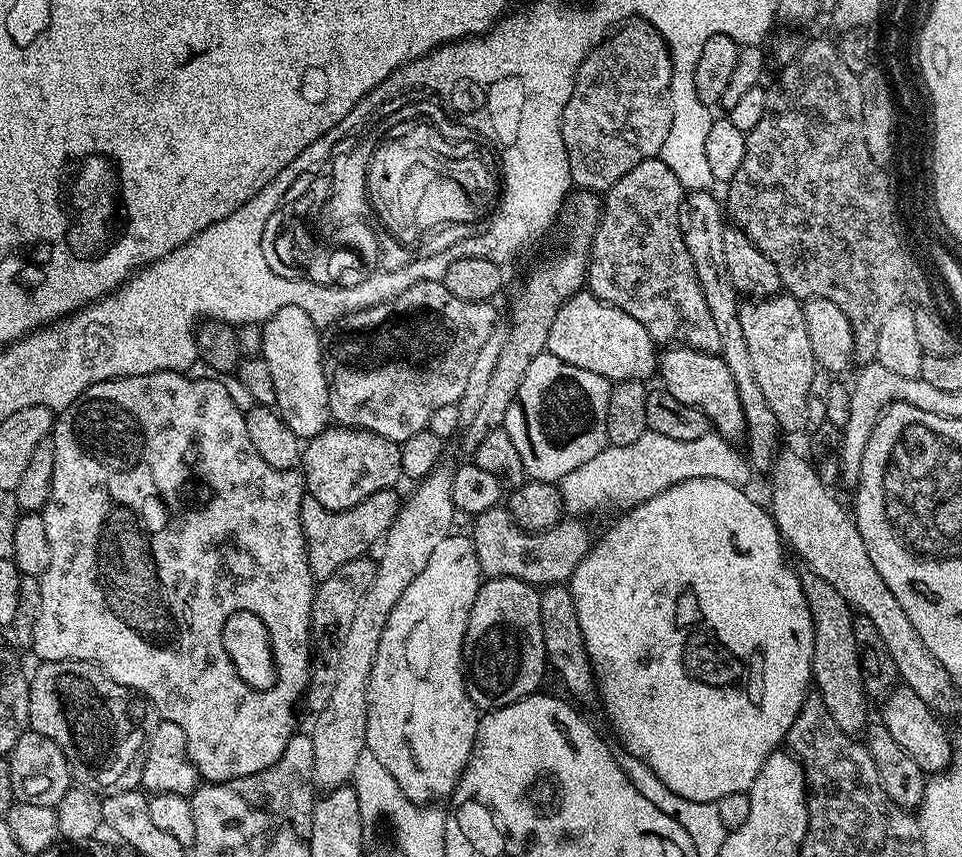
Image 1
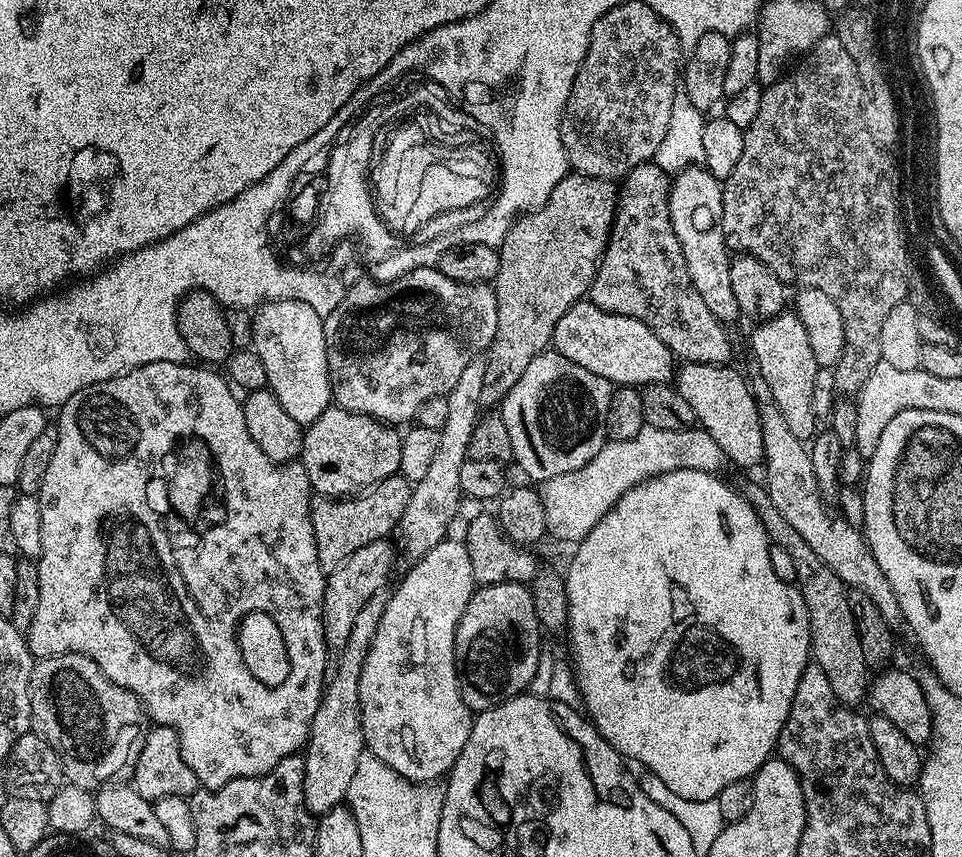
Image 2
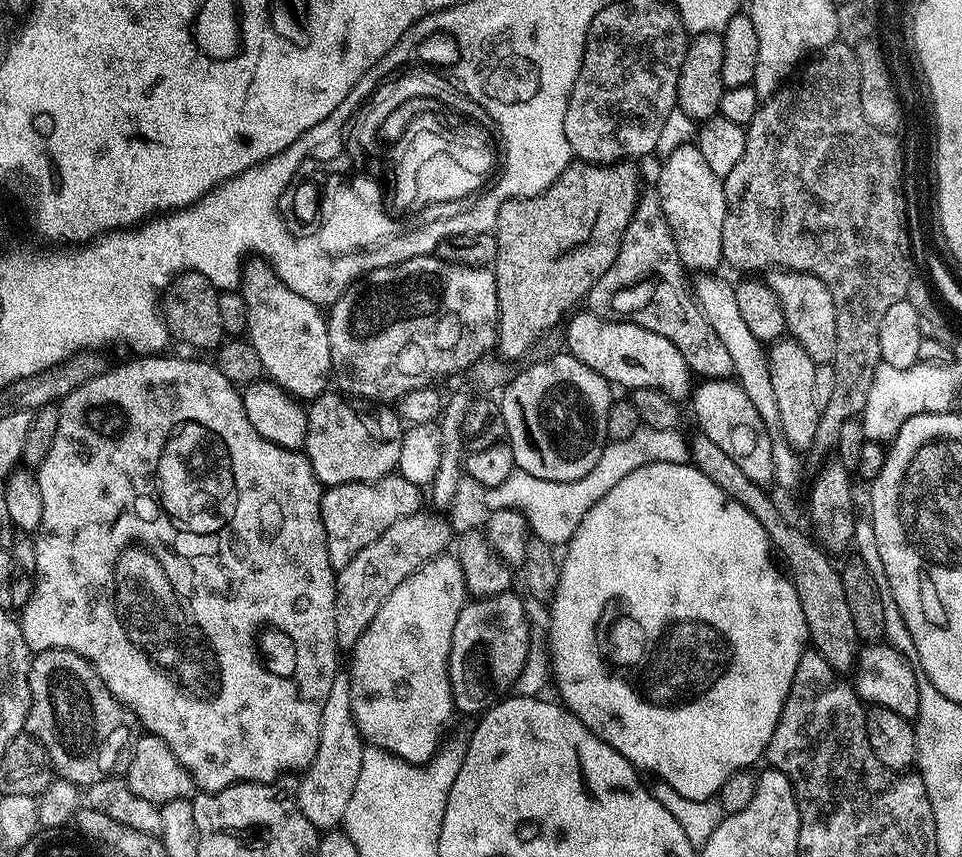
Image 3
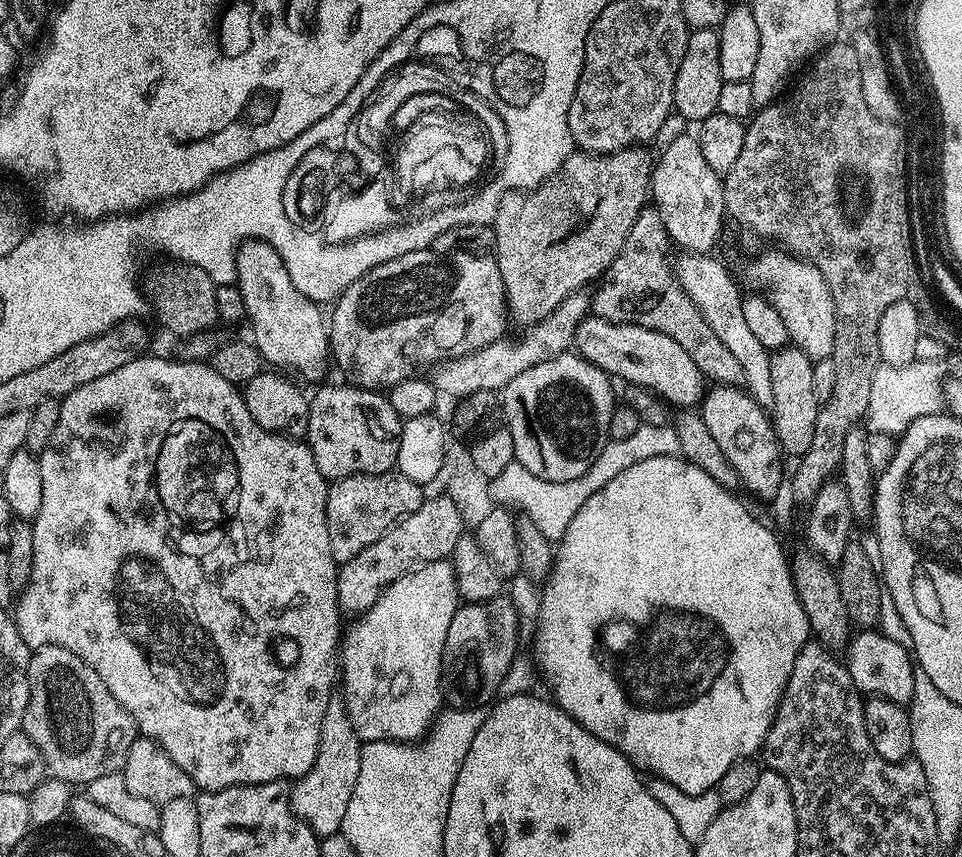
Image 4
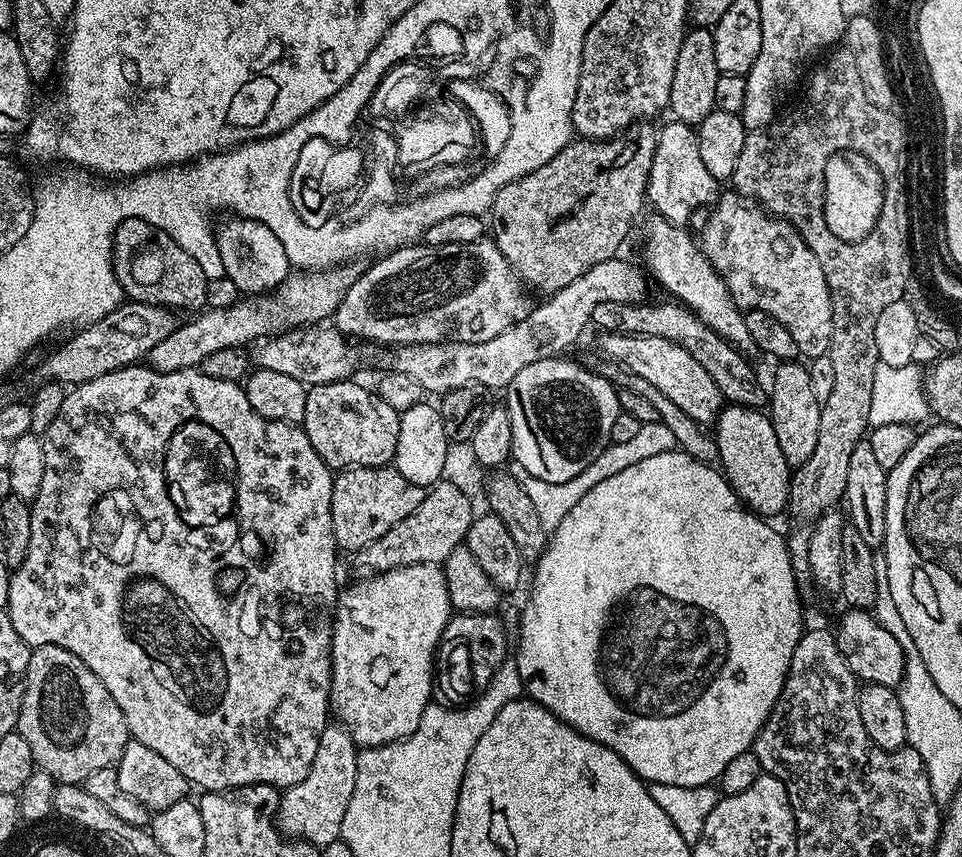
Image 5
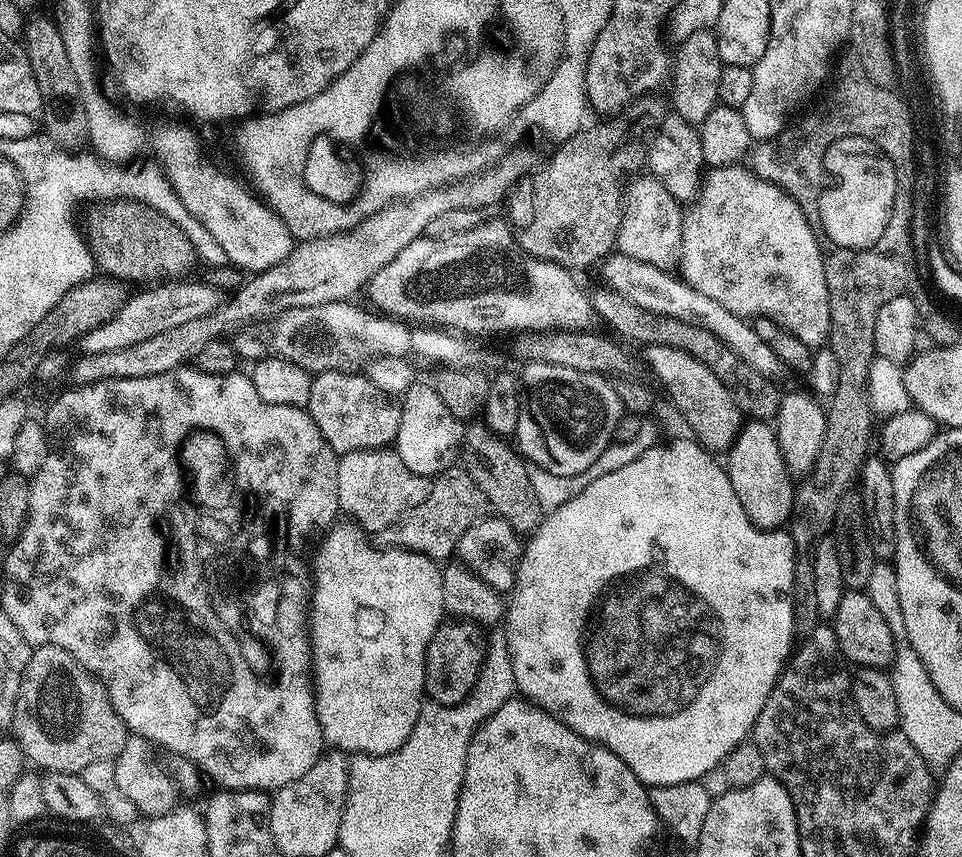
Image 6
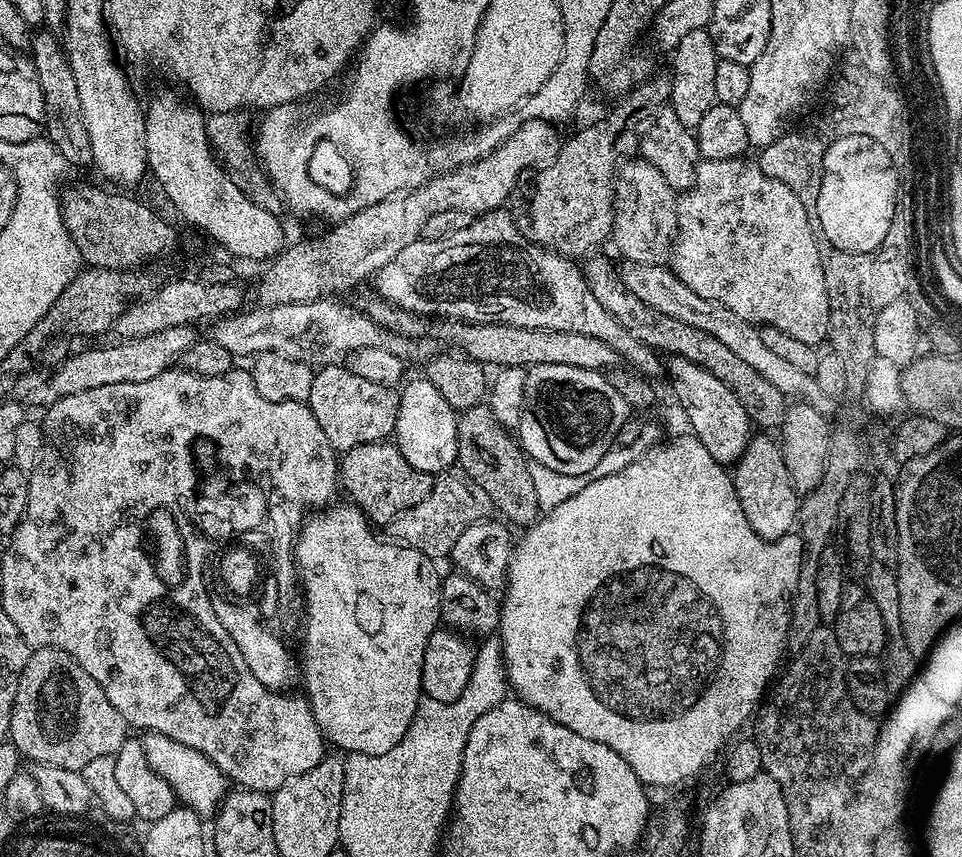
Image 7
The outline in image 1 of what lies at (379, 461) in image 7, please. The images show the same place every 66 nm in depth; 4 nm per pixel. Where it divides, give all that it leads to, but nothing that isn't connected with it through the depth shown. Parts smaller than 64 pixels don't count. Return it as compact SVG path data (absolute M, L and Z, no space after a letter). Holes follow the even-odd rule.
M395 487L378 490L378 494L370 494L370 498L358 502L358 506L341 512L326 510L322 502L304 495L300 511L304 549L308 552L310 570L317 581L330 578L338 566L346 566L346 562L361 559L365 554L371 553L368 551L372 547L376 548L383 541L402 505L402 496L396 491Z

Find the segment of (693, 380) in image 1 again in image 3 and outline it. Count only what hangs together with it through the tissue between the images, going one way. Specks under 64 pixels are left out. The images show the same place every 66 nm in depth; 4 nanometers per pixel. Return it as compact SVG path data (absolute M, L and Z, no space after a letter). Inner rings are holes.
M735 379L707 380L697 383L690 396L692 412L700 423L699 431L710 442L714 442L730 454L730 459L754 482L765 486L773 483L774 454L772 453L772 439L762 422L758 410L754 410L750 398L746 398L746 390L737 384Z

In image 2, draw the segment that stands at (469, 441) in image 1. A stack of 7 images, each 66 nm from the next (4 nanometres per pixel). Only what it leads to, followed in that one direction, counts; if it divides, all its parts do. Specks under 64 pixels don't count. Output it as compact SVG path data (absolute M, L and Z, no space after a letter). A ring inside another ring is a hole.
M569 174L562 178L562 182L558 182L558 186L554 186L554 190L545 204L540 208L536 208L532 212L525 212L513 220L510 230L506 234L506 238L500 243L498 249L500 254L500 265L498 266L498 274L494 281L496 305L498 306L498 330L494 334L490 355L486 359L486 378L482 382L481 405L499 405L501 401L503 401L504 396L510 394L514 382L518 382L518 378L522 378L522 373L525 372L526 366L530 366L530 362L534 362L536 355L545 351L545 349L551 345L554 326L558 322L558 318L562 318L562 314L566 314L566 310L570 310L570 306L574 306L579 300L585 299L585 297L589 295L592 280L596 276L597 268L600 267L600 257L604 255L604 249L608 246L608 236L612 232L612 223L616 217L617 199L618 188L613 181L594 178L593 176Z

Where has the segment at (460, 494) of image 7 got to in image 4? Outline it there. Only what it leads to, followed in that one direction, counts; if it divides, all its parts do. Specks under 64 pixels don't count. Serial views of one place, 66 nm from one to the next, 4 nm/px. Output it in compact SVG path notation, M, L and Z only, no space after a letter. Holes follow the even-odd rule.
M450 495L436 496L433 500L432 497L425 499L424 504L418 506L418 510L414 510L414 514L402 518L390 530L386 530L386 534L382 534L382 538L378 538L378 542L366 546L366 550L362 550L362 554L354 554L354 558L350 558L350 562L339 565L336 574L336 593L341 613L348 615L349 612L352 618L359 617L367 612L369 606L383 594L385 588L398 582L398 578L402 578L407 572L412 572L416 568L422 567L423 564L448 560L458 538L465 535L465 532L466 523L461 516L461 508Z

